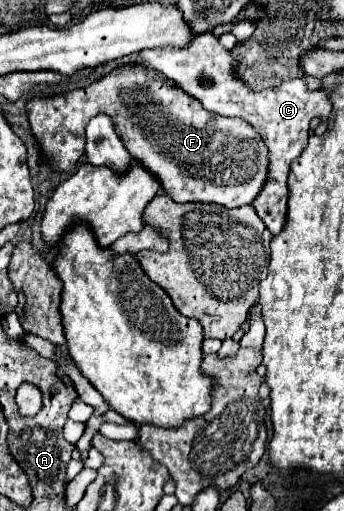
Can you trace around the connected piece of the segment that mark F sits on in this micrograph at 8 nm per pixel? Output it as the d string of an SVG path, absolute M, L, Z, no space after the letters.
M142 64L118 66L84 88L56 96L34 96L26 102L32 134L44 154L44 160L54 172L70 172L76 166L84 154L84 128L100 112L112 118L114 130L128 148L130 158L140 162L146 170L152 170L152 174L160 178L162 190L174 202L214 202L224 208L238 208L250 204L264 186L268 174L268 150L252 124L242 118L224 118L204 110L196 98L162 78L160 72Z

